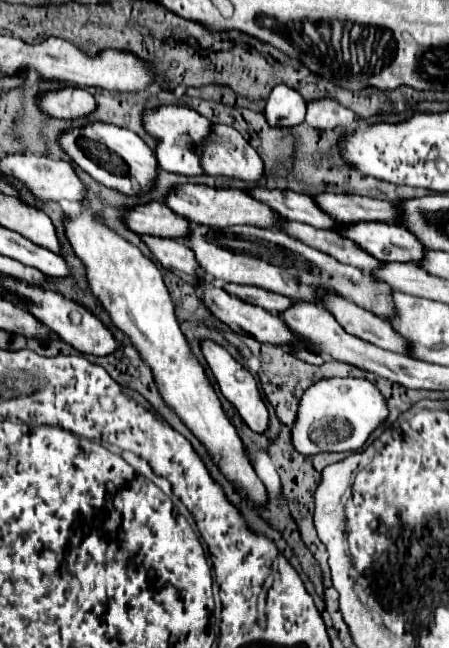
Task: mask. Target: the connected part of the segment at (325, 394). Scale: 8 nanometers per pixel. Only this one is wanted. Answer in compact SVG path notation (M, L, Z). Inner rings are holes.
M322 379L304 391L296 421L290 431L294 449L302 455L316 455L326 451L356 451L370 433L388 417L388 407L380 391L366 379Z

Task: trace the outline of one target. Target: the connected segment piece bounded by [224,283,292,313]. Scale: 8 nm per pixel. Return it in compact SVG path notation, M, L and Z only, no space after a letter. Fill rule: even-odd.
M226 283L224 289L232 295L236 295L242 301L248 301L252 305L258 305L266 311L272 313L282 313L284 309L288 309L288 305L292 305L292 301L280 293L272 293L254 285L238 285L238 283Z

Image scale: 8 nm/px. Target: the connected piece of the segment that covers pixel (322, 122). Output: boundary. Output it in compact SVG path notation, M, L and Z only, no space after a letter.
M320 97L320 99L308 101L306 123L316 129L330 129L336 125L352 127L354 121L356 121L356 115L332 97Z

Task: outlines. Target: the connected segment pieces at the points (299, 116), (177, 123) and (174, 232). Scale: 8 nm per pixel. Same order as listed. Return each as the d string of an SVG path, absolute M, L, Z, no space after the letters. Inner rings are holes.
M276 85L268 95L266 119L270 125L278 127L298 125L304 121L304 113L306 113L306 101L296 89L288 85Z
M160 105L142 111L142 125L150 137L156 139L158 165L170 173L200 175L200 149L202 139L210 131L210 121L186 105Z
M148 201L136 205L132 209L124 209L124 225L142 235L154 237L170 237L170 239L184 239L188 235L188 221L176 213L172 213L164 203Z

